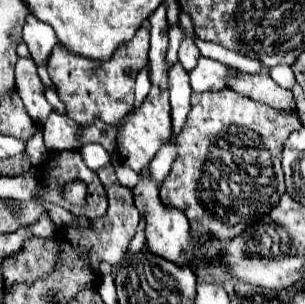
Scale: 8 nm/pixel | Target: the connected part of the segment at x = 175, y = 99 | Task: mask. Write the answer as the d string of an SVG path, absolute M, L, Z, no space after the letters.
M178 62L168 70L168 90L170 90L170 106L172 106L172 126L174 126L174 136L182 130L186 114L190 110L190 80L188 80L188 72L184 70L184 66Z

